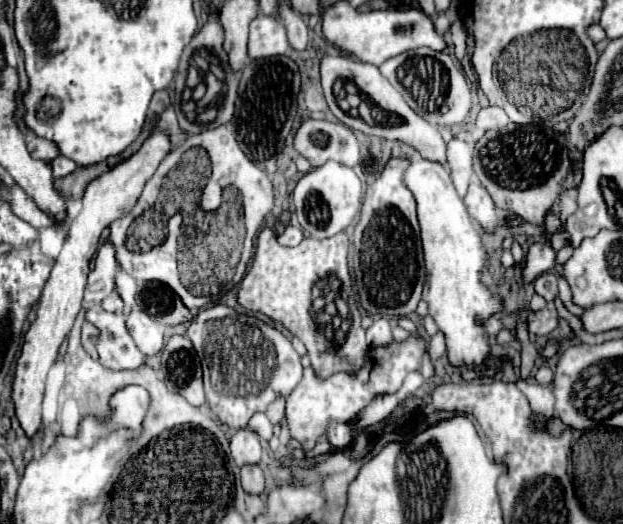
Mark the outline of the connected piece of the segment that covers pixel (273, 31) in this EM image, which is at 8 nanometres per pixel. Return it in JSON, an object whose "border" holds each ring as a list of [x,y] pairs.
{"border":[[[259,16],[251,24],[249,34],[249,56],[275,56],[285,54],[289,50],[287,42],[287,30],[281,20],[271,16]]]}

